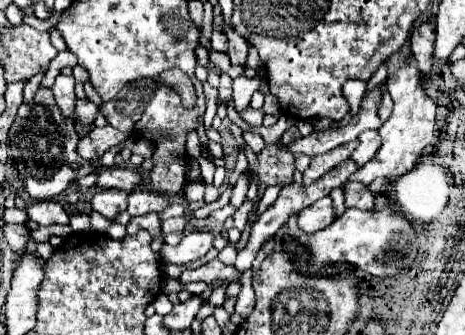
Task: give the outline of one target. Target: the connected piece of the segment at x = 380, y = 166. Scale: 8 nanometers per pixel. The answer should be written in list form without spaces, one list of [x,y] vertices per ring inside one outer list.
[[[413,63],[403,65],[393,75],[387,77],[387,89],[389,89],[395,105],[393,105],[391,117],[379,127],[383,145],[379,147],[379,151],[375,153],[375,157],[369,163],[365,163],[361,169],[357,169],[349,177],[351,181],[359,181],[363,185],[369,185],[377,177],[395,179],[395,177],[405,175],[407,171],[411,171],[415,167],[415,161],[421,155],[421,151],[435,139],[435,103],[425,95],[423,87],[421,87],[419,69]]]

